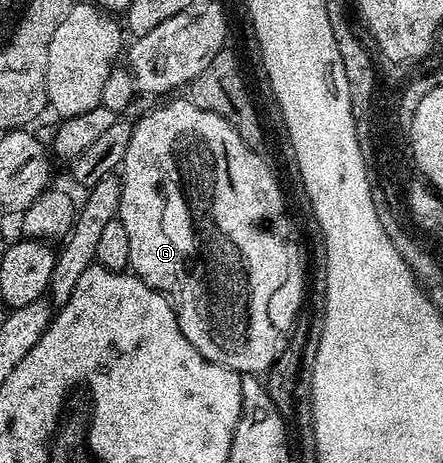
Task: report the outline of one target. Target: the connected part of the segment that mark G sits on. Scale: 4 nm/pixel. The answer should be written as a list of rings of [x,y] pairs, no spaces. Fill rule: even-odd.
[[[181,96],[166,106],[157,106],[154,110],[147,111],[141,119],[133,122],[131,144],[127,144],[127,156],[119,167],[119,217],[123,228],[127,228],[131,244],[129,266],[132,273],[144,280],[153,290],[160,290],[168,297],[173,303],[173,309],[177,311],[183,336],[191,340],[191,344],[204,358],[231,368],[242,376],[261,376],[272,368],[273,362],[290,343],[291,331],[302,313],[301,301],[305,298],[305,266],[301,263],[301,250],[297,247],[293,226],[285,215],[285,198],[281,195],[281,186],[277,183],[272,168],[257,154],[260,153],[247,145],[239,132],[235,132],[235,128],[231,128],[231,124],[223,120],[223,116],[215,116],[215,112],[207,112],[189,101],[188,97]]]

